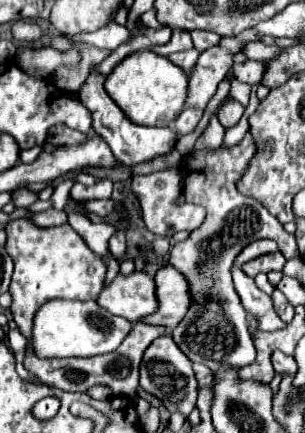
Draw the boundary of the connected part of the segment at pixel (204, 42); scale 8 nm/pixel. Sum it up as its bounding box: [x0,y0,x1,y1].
[190,30,221,53]

